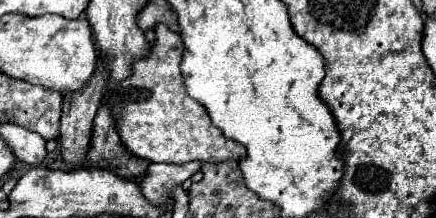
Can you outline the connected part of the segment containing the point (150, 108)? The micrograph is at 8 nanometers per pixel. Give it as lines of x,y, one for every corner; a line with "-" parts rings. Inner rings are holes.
158,24
154,32
158,40
152,44
152,54
146,60
134,62
134,76
120,82
110,100
118,120
118,134
126,148
138,158
166,164
186,164
192,160
220,164
226,160
240,160
246,152
242,144
224,138
210,122
206,108
194,102
184,88
180,72
184,52
182,38
164,24

